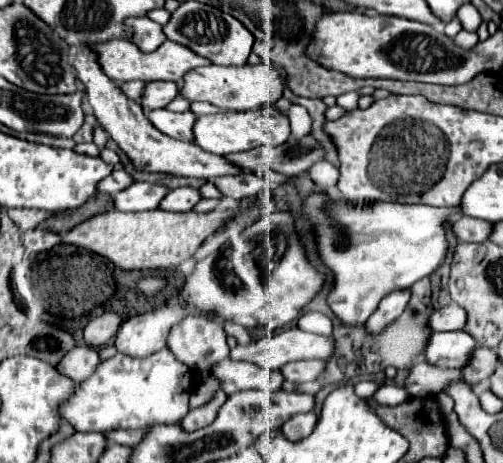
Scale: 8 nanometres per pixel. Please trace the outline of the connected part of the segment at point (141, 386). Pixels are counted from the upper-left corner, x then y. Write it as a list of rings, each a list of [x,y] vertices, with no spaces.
[[[161,349],[149,357],[129,357],[117,353],[101,361],[93,375],[75,387],[75,393],[57,407],[57,413],[75,431],[143,429],[153,423],[181,421],[189,411],[191,371],[179,363],[171,351]]]

